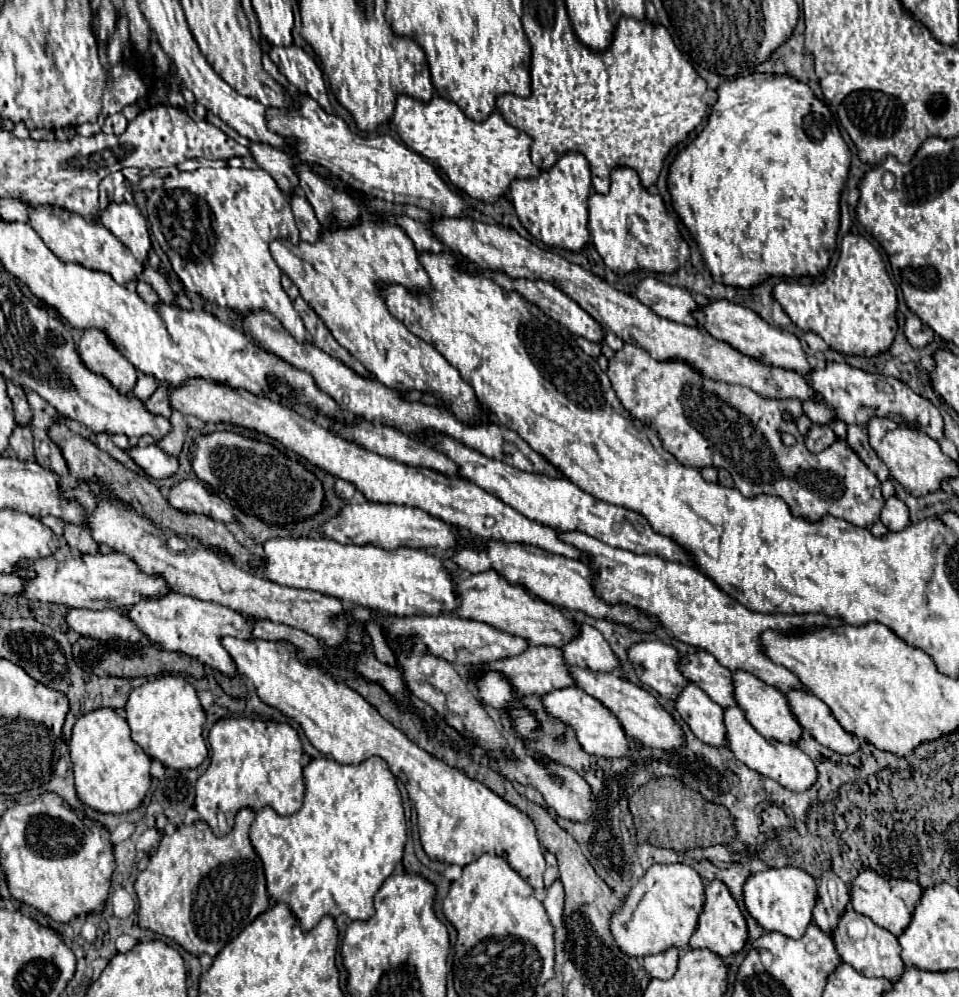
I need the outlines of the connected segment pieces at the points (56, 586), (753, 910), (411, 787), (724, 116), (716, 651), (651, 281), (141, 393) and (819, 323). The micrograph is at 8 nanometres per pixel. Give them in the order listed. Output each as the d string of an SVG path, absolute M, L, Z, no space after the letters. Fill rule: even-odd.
M63 543L55 555L39 559L27 567L37 573L37 577L29 579L23 591L27 599L37 599L45 603L63 603L81 609L133 607L133 603L139 603L141 599L161 599L161 595L173 591L161 575L145 575L137 567L137 563L129 559L129 555L121 555L117 551L109 555L101 553L87 555Z
M771 867L761 873L749 875L743 887L745 897L745 909L747 913L765 929L765 931L777 931L791 939L803 937L805 929L811 923L811 911L815 905L817 889L815 879L807 875L805 871L797 867Z
M225 637L223 647L233 657L237 671L253 681L259 699L263 703L279 709L283 715L291 717L293 721L297 721L317 751L321 751L327 757L333 757L339 763L363 763L365 759L379 757L389 765L391 773L401 773L399 779L403 781L403 785L409 793L409 799L417 811L417 827L419 827L419 835L421 835L421 845L423 845L425 853L429 855L429 859L435 859L435 861L447 863L447 865L465 867L465 865L473 863L475 859L479 859L483 853L499 855L533 889L537 889L537 891L543 889L545 857L541 851L537 829L525 813L521 813L517 807L503 801L499 795L489 791L479 781L469 779L461 771L449 767L441 759L425 753L421 747L411 743L403 731L395 729L389 721L385 721L377 713L377 709L371 707L357 691L353 691L347 685L337 683L325 669L321 669L317 665L309 665L309 667L301 665L297 661L295 649L291 645L281 643L281 641L263 641L263 639L241 641L235 637Z
M751 73L741 79L731 79L719 85L717 89L717 103L711 107L707 125L703 131L685 147L679 151L679 155L673 159L669 167L669 193L673 197L673 209L685 223L685 227L691 231L693 239L699 245L699 251L707 263L707 269L711 271L713 279L717 283L735 285L751 289L753 285L761 283L763 279L771 275L783 275L783 277L799 277L799 275L819 275L827 269L831 253L835 251L835 239L839 231L839 197L841 189L845 185L847 173L849 173L849 147L843 141L837 123L833 119L833 113L829 107L815 99L811 87L791 75L773 75L773 73Z
M559 531L559 535L561 539L565 539L565 543L573 543L573 547L589 555L585 563L593 571L593 591L597 591L597 597L605 603L627 603L631 607L637 607L641 613L655 617L667 633L675 635L675 639L715 655L715 659L729 671L749 671L767 685L777 687L779 691L805 691L805 687L791 671L781 665L773 665L773 661L761 651L759 635L765 629L791 631L809 625L825 627L829 617L755 613L743 607L737 599L723 593L709 577L705 577L691 565L667 561L657 555L637 555L631 551L621 551L617 547L601 543L599 539L589 539L589 535L581 535L581 531Z
M645 277L633 287L633 297L663 319L683 325L697 325L691 317L691 311L697 309L697 303L687 289L671 287L655 277Z
M139 373L139 379L137 379L137 385L133 389L135 397L139 399L149 399L149 395L153 395L153 391L159 387L157 379L153 379L151 375L145 375L145 373Z
M849 233L843 237L839 261L825 281L811 285L783 281L773 287L773 297L799 329L817 333L831 349L845 355L873 357L883 353L891 347L897 333L897 291L881 255L861 235Z

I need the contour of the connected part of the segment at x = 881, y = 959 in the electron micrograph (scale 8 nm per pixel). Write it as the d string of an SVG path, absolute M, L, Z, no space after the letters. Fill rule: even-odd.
M847 909L839 915L839 923L831 931L831 939L841 961L849 963L855 971L863 973L865 977L885 977L889 981L895 981L903 973L903 961L899 957L901 947L897 943L897 937L887 929L875 925L869 917L855 913L853 909Z

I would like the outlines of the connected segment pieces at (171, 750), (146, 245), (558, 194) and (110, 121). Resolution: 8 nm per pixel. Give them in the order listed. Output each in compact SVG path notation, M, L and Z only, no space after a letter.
M165 675L165 677L159 677L155 681L149 681L141 687L137 687L131 695L129 695L129 701L125 705L125 719L129 723L129 729L131 729L131 739L151 757L151 759L157 759L161 761L165 767L171 767L171 769L197 769L203 759L207 757L207 747L203 743L203 723L205 723L205 713L199 705L199 699L197 699L197 693L195 689L179 675Z
M111 203L103 217L101 223L121 241L125 247L133 253L133 257L139 263L145 263L151 251L151 239L147 231L147 221L137 209L137 205L129 203Z
M567 151L559 161L531 179L515 179L509 197L515 205L521 225L537 241L567 251L581 251L589 241L587 231L587 199L591 193L591 173L587 159L577 151Z
M115 113L109 115L102 127L102 131L106 134L121 135L127 129L127 119L123 113Z

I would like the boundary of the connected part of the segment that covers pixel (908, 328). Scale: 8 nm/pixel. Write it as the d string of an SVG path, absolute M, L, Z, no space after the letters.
M909 315L905 321L905 337L913 347L925 347L933 341L933 329L925 325L917 315Z

